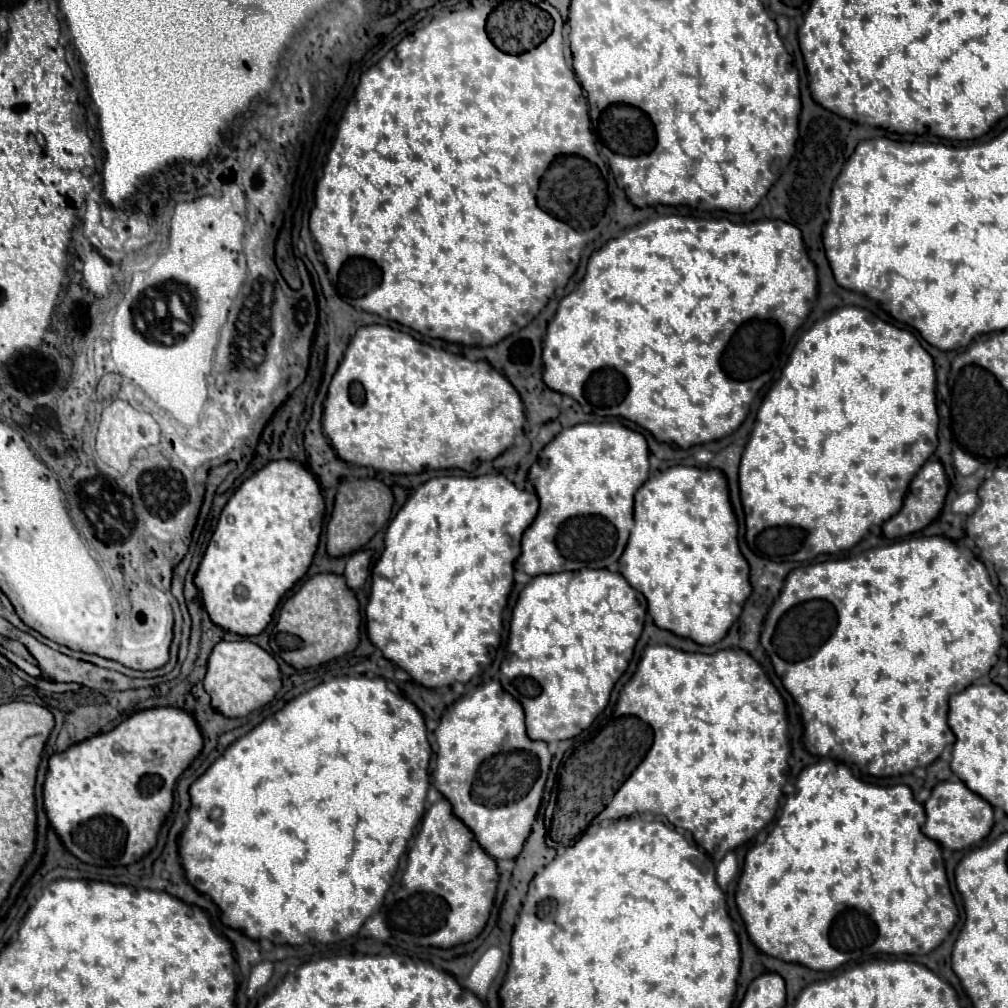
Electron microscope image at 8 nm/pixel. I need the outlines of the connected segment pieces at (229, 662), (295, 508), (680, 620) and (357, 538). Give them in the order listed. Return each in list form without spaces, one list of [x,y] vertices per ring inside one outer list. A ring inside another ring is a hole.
[[[243,639],[243,641],[221,641],[213,647],[209,661],[207,661],[207,673],[203,679],[203,687],[211,697],[211,705],[217,713],[221,713],[227,719],[245,717],[251,711],[267,705],[275,693],[281,689],[281,675],[277,661],[257,647],[255,643]]]
[[[287,459],[267,463],[239,485],[219,515],[215,533],[193,579],[203,607],[217,627],[241,637],[253,637],[269,625],[281,597],[306,576],[312,564],[319,545],[323,511],[323,495],[313,473]]]
[[[671,467],[647,479],[635,493],[635,527],[619,559],[619,573],[645,595],[647,613],[659,629],[691,639],[697,645],[721,641],[751,595],[749,565],[737,545],[737,521],[723,473],[717,469]]]
[[[355,479],[339,485],[335,495],[335,507],[327,523],[327,555],[343,557],[363,549],[369,539],[381,529],[391,515],[393,495],[387,485],[377,479]]]

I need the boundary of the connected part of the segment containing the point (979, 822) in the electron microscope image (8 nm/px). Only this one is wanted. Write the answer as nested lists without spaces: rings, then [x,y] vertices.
[[[943,781],[937,787],[933,787],[931,797],[925,801],[923,807],[927,817],[923,825],[923,833],[929,839],[937,841],[941,849],[951,849],[951,851],[967,849],[973,843],[985,839],[993,825],[993,807],[981,797],[977,797],[975,793],[971,793],[961,781],[955,783]]]

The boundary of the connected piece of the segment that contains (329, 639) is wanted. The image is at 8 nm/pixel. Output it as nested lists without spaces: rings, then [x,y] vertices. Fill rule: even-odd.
[[[313,575],[301,589],[291,595],[279,609],[277,625],[269,637],[273,651],[293,669],[315,667],[339,655],[353,651],[359,645],[359,603],[355,593],[347,589],[339,575]]]

